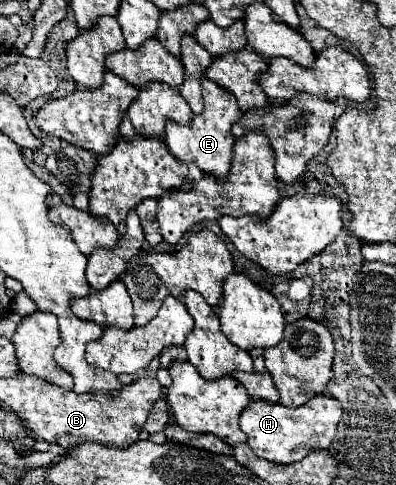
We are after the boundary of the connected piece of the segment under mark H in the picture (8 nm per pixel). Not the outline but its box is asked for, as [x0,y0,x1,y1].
[240,394,342,462]

